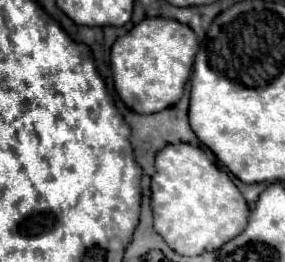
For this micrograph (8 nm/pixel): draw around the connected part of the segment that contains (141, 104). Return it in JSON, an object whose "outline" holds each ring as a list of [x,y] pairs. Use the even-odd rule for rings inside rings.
{"outline":[[[145,18],[131,32],[117,38],[111,48],[111,70],[115,90],[137,114],[161,112],[179,102],[197,54],[193,30],[169,18]]]}

